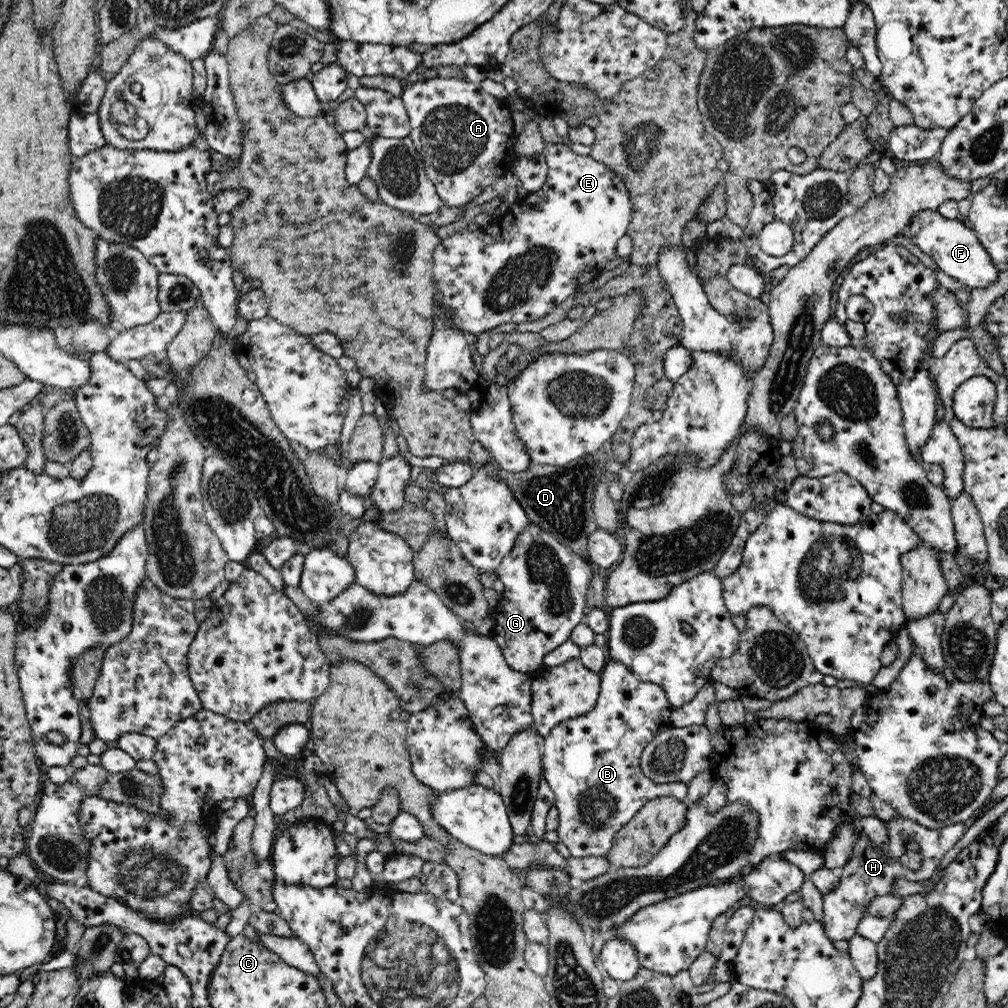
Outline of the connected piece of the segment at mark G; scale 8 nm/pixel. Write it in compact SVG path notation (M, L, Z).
M537 524L524 526L511 552L498 566L504 592L492 612L495 626L491 637L510 668L533 676L543 665L542 658L566 642L573 629L584 622L594 568L578 552L567 548Z

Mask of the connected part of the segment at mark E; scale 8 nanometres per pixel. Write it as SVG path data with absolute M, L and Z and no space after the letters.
M545 144L542 155L547 162L548 172L546 182L536 192L529 193L523 205L520 206L518 200L514 200L508 205L506 211L501 216L492 216L486 226L480 227L475 231L462 229L441 241L435 248L432 256L433 273L435 281L435 302L443 304L447 308L451 308L451 322L460 330L471 332L479 335L482 332L490 331L502 324L520 324L521 322L534 322L540 320L550 314L556 306L564 302L568 296L572 296L574 292L578 292L580 286L592 282L598 274L604 271L606 264L612 262L617 257L617 242L622 236L627 234L628 224L632 219L632 204L628 190L624 187L622 179L608 169L604 164L592 159L590 156L579 156L570 150L569 145L564 144Z

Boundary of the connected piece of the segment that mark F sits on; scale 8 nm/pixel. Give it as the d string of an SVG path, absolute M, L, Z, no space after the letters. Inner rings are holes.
M937 211L920 212L910 225L911 240L938 264L939 268L952 278L972 289L988 288L998 281L1000 270L980 242L977 234L965 221L948 219Z

